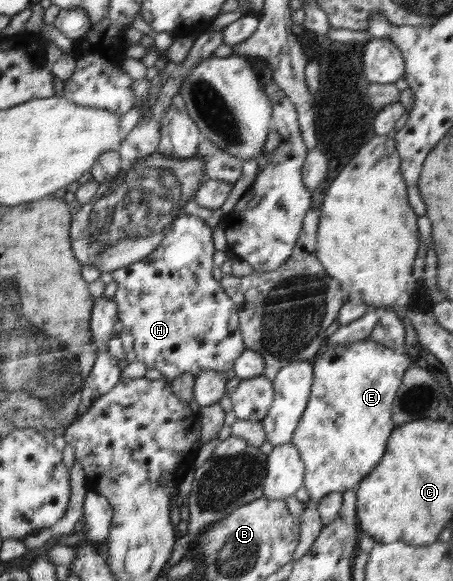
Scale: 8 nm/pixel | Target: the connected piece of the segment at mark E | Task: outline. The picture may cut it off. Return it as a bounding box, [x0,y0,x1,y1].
[291,338,410,561]

